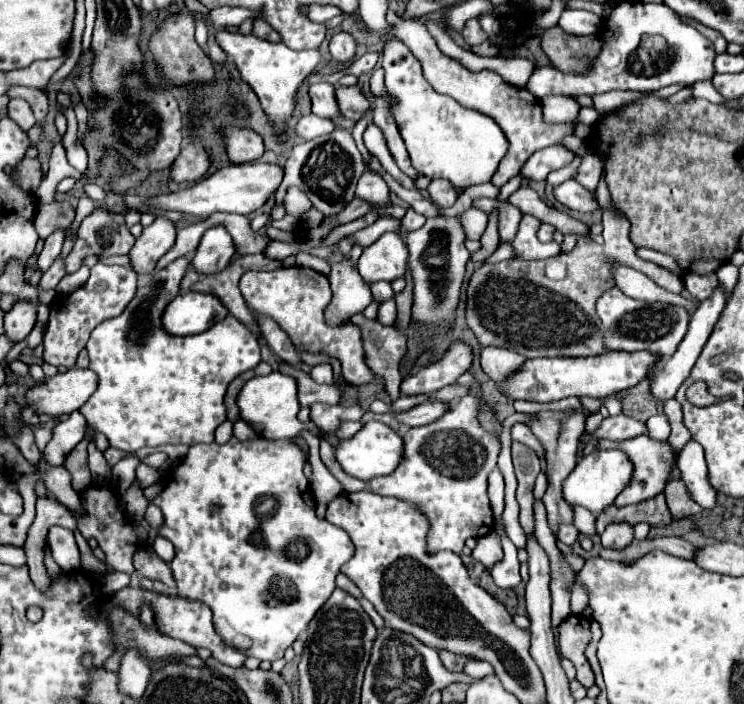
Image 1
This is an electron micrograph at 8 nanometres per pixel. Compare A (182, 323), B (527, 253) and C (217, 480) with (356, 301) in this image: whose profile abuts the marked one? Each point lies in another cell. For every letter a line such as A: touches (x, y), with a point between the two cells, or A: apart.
A: apart
B: apart
C: apart

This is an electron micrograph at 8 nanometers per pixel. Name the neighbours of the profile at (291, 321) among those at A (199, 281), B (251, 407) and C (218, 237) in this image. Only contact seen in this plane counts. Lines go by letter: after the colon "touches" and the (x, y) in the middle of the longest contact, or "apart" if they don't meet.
A: touches (240, 279)
B: apart
C: apart

